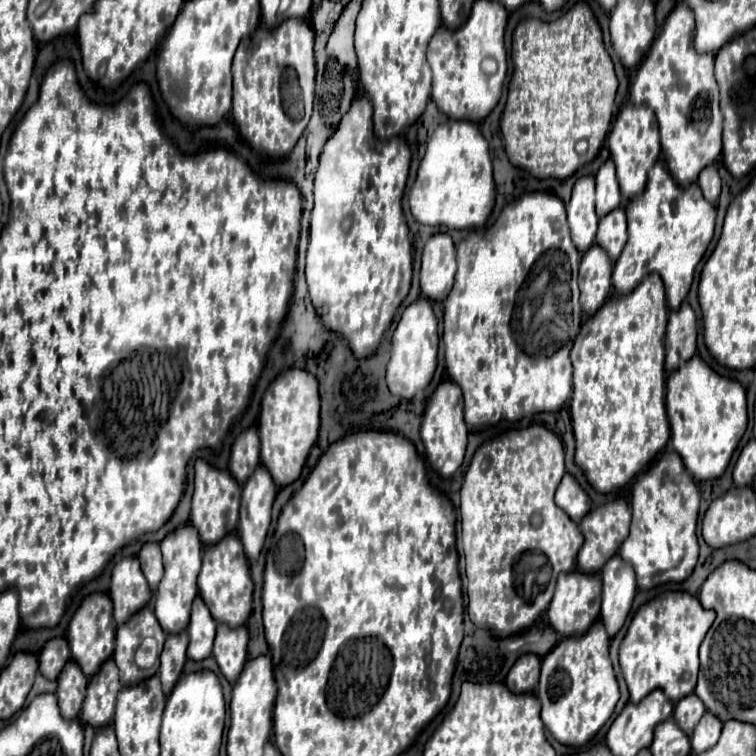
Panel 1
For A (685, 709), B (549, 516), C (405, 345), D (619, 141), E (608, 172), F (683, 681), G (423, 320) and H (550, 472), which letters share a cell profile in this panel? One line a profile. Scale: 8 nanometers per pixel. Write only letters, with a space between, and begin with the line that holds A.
A
B H
C G
D
E
F

